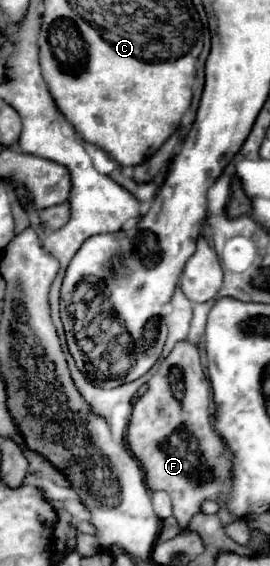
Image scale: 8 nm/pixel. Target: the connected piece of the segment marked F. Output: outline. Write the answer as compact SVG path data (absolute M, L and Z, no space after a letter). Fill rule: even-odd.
M179 341L147 385L147 393L133 405L127 443L135 459L141 461L147 487L169 493L173 517L183 531L187 531L187 523L199 513L199 505L205 499L217 499L231 475L231 461L227 459L223 443L211 429L209 381L201 367L199 349L187 341ZM175 393L183 393L183 397L179 399Z

